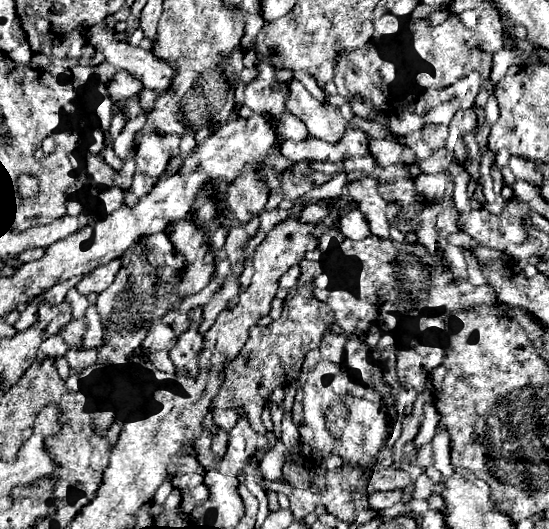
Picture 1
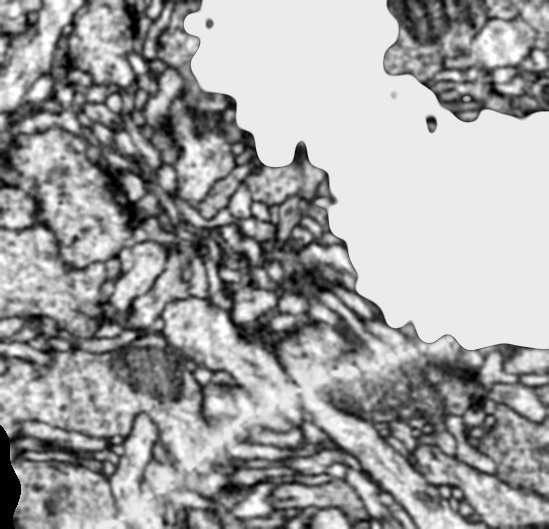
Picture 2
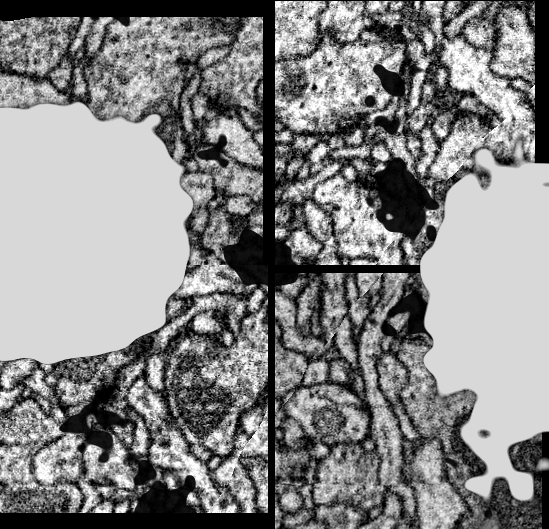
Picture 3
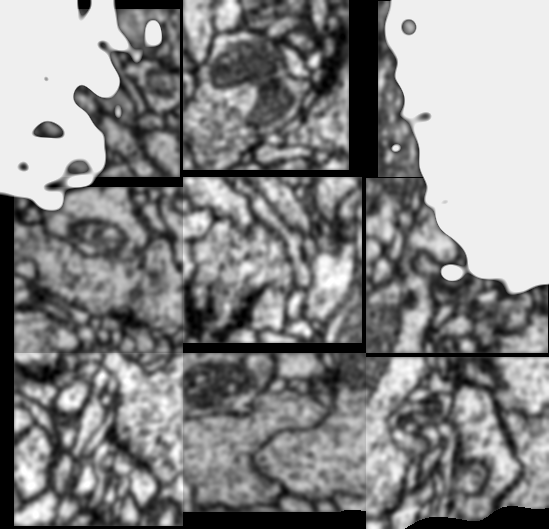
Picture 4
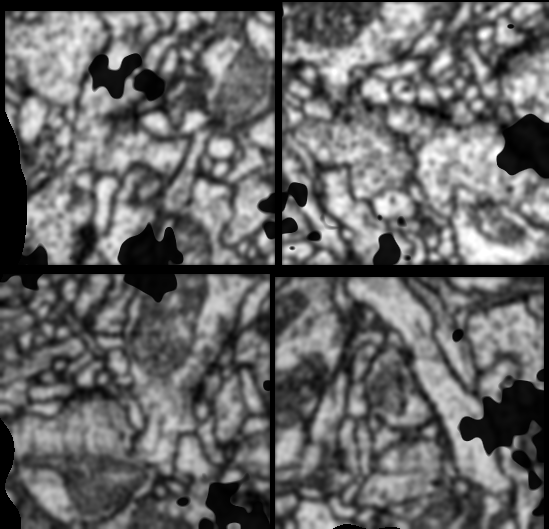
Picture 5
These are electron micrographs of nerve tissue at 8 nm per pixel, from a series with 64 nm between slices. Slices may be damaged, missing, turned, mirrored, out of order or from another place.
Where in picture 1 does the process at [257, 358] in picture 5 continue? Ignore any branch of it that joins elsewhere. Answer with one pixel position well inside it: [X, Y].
[272, 355]

